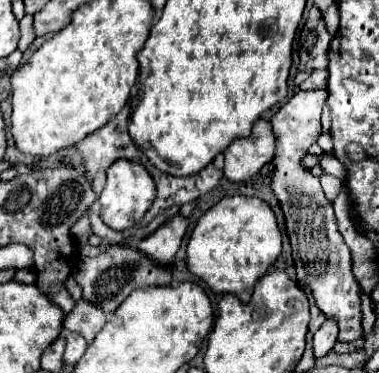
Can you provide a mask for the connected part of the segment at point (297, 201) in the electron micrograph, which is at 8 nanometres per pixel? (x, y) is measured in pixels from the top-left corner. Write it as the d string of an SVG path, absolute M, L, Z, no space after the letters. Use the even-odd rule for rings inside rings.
M325 89L297 91L273 117L273 133L277 139L275 149L275 173L273 173L273 193L281 201L281 209L287 219L287 233L293 247L293 259L297 269L297 279L307 283L313 291L317 307L339 321L339 341L354 341L363 335L363 315L359 305L361 287L351 273L351 251L345 245L341 233L337 231L337 219L331 201L325 199L319 179L309 175L301 165L301 157L317 141L321 133L321 109L327 101Z

